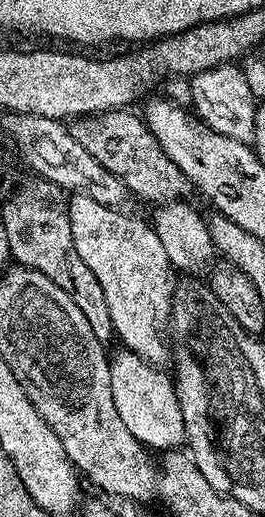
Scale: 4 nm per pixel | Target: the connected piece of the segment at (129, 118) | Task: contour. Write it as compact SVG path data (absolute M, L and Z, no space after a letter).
M128 108L117 110L106 110L97 114L81 116L71 123L70 129L74 140L102 164L122 184L126 184L129 195L141 198L144 202L151 204L163 204L175 202L189 197L190 183L188 177L166 156L162 144L150 132L150 128L144 123L139 113L131 114L133 111Z

